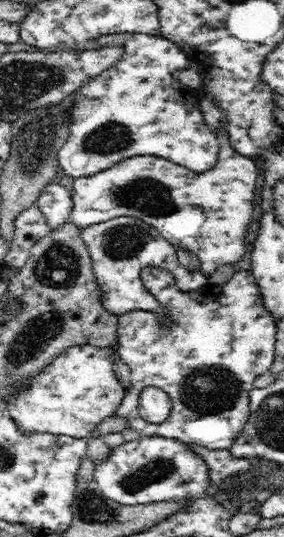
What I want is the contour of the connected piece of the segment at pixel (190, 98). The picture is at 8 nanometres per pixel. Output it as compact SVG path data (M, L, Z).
M145 33L126 34L123 50L124 53L122 53L120 61L116 61L116 65L102 71L100 76L94 77L88 84L80 88L82 92L74 99L73 108L69 111L72 118L70 134L66 144L60 148L60 151L57 153L58 163L65 174L73 177L73 179L88 177L112 167L115 163L121 162L123 159L134 156L157 156L158 158L169 159L172 163L177 163L196 173L202 173L202 171L206 171L206 169L212 169L218 159L220 141L217 139L217 135L206 126L206 122L204 122L204 118L202 117L202 111L199 107L202 95L200 91L182 86L182 83L179 83L173 75L176 71L188 70L190 68L190 59L173 41L161 35L155 36Z

